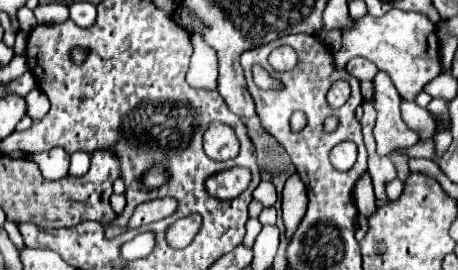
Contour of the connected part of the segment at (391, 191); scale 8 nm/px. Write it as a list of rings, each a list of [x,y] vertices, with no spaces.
[[[392,179],[392,181],[388,181],[388,183],[384,185],[384,189],[386,189],[386,197],[388,197],[390,201],[394,201],[394,199],[400,197],[400,193],[402,193],[402,189],[404,189],[404,183],[402,183],[400,179]]]

